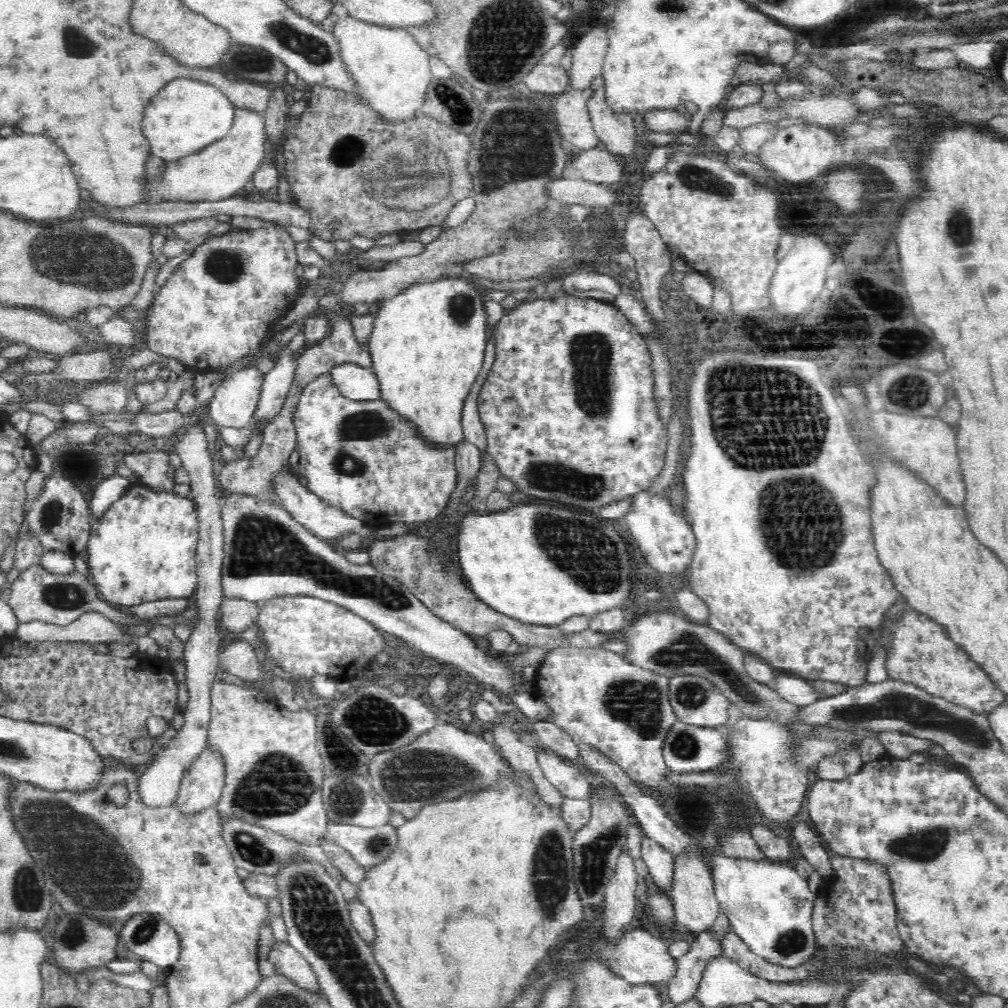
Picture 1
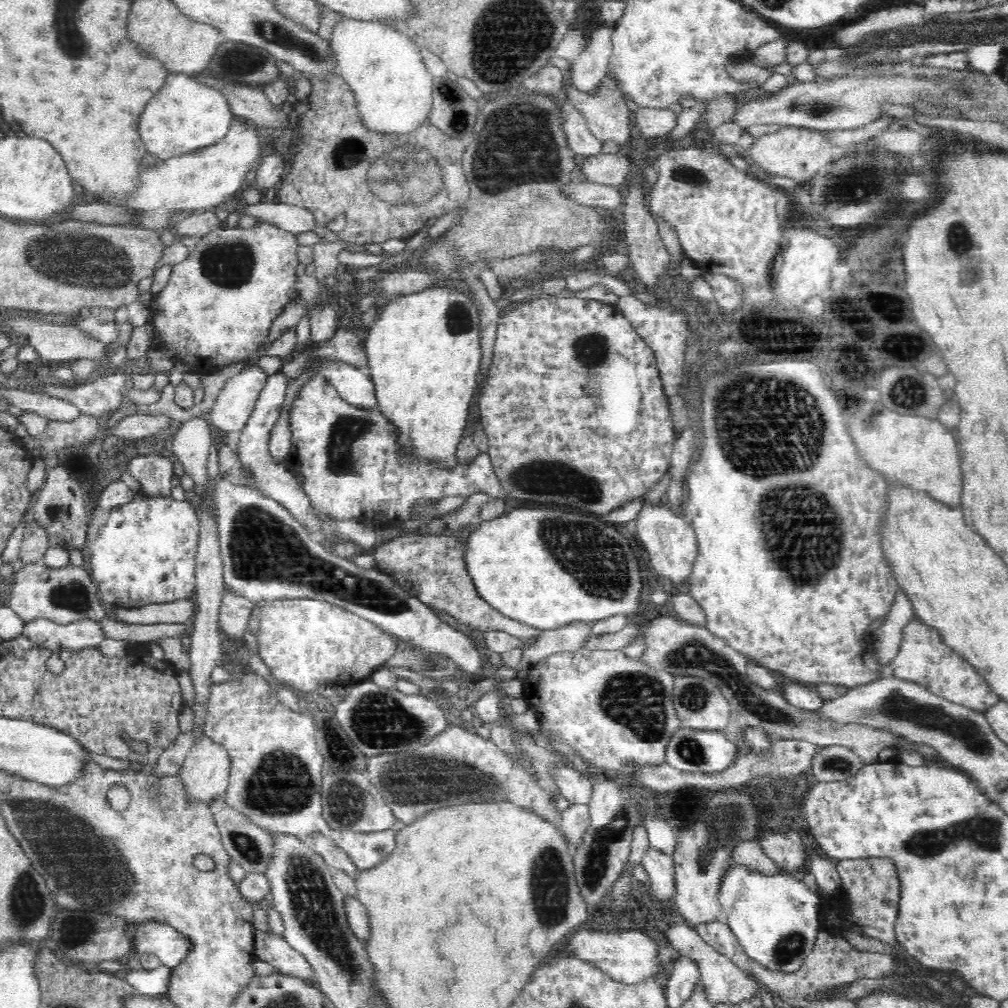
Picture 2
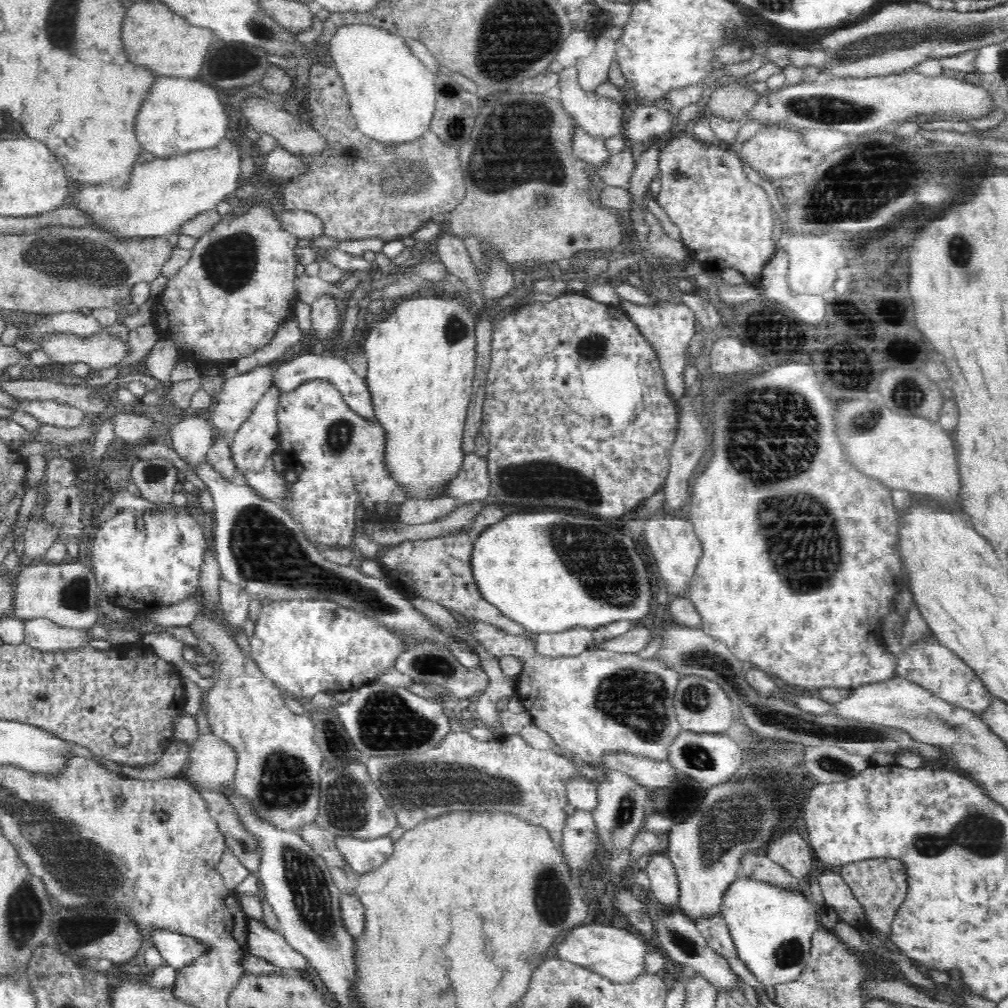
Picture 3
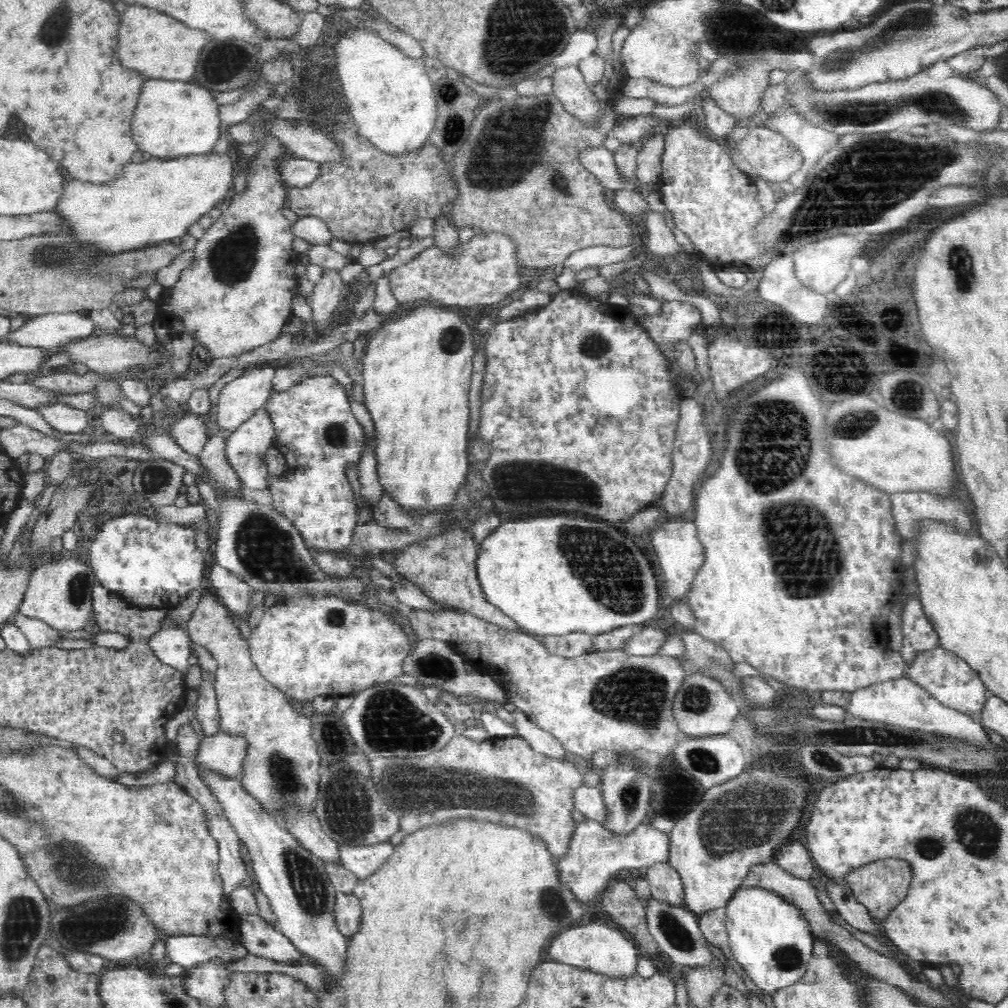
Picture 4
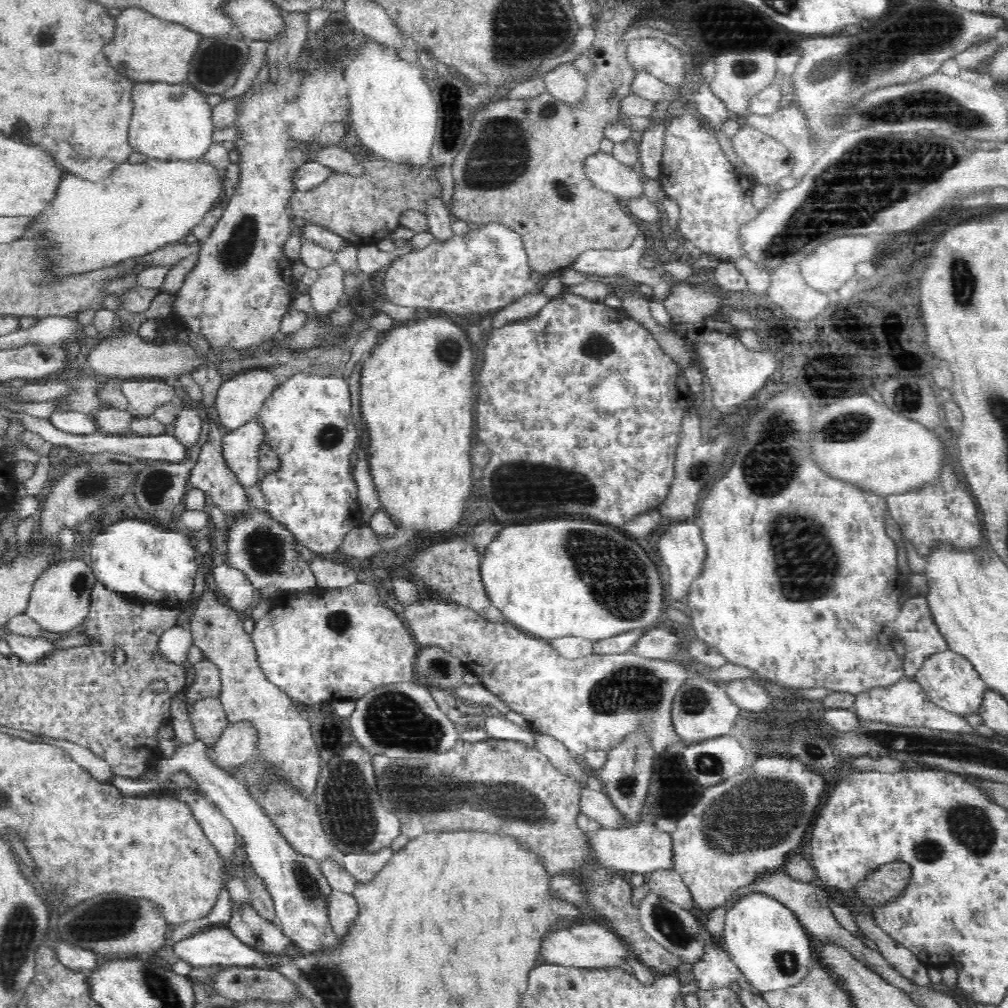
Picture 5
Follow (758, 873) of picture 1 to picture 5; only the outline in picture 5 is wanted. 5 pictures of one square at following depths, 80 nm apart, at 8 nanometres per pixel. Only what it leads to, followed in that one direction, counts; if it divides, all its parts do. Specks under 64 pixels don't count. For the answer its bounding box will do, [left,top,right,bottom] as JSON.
[724,893,814,993]

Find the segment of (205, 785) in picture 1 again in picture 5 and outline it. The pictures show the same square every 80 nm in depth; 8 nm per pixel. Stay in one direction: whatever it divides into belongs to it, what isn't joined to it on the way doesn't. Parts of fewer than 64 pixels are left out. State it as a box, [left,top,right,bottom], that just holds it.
[208,720,259,771]

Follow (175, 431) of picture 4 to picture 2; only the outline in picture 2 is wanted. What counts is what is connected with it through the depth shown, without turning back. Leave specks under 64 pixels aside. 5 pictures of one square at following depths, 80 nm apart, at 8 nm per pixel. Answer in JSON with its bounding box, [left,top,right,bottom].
[172,417,212,496]

